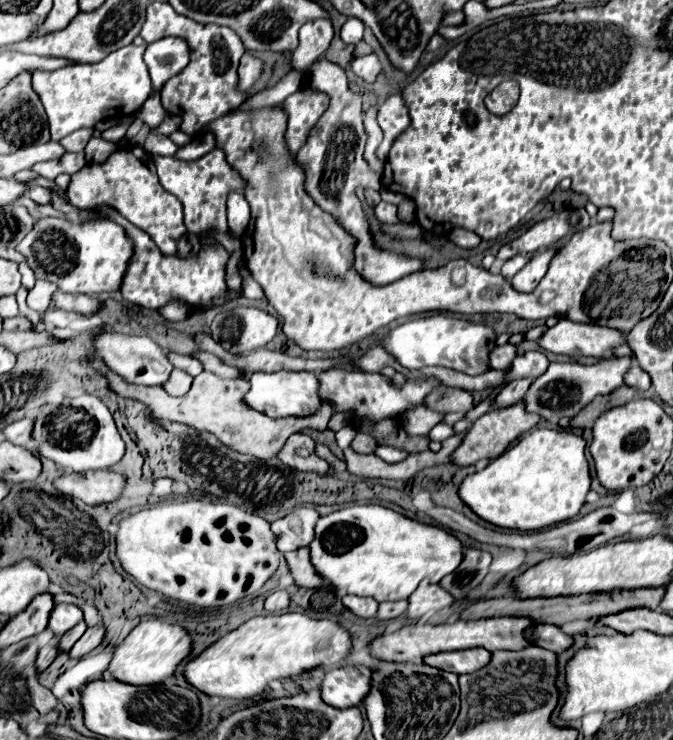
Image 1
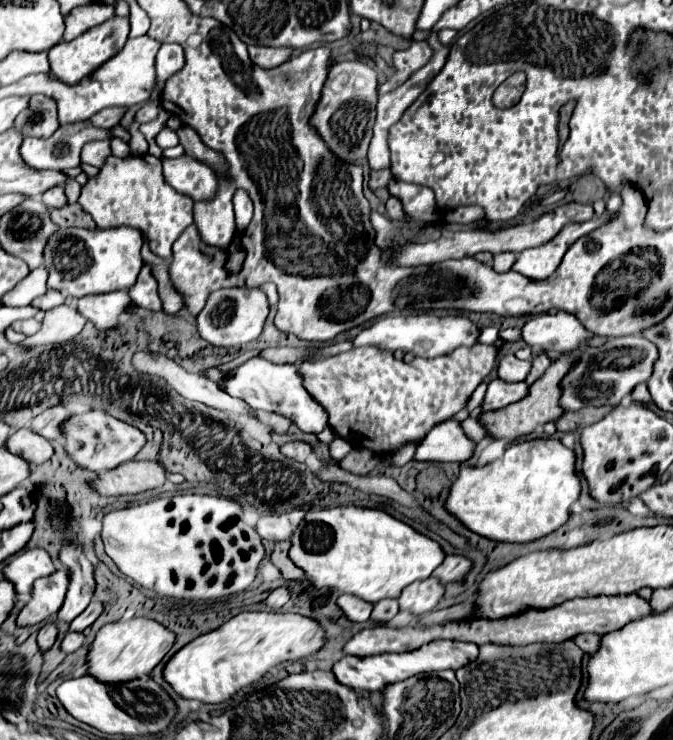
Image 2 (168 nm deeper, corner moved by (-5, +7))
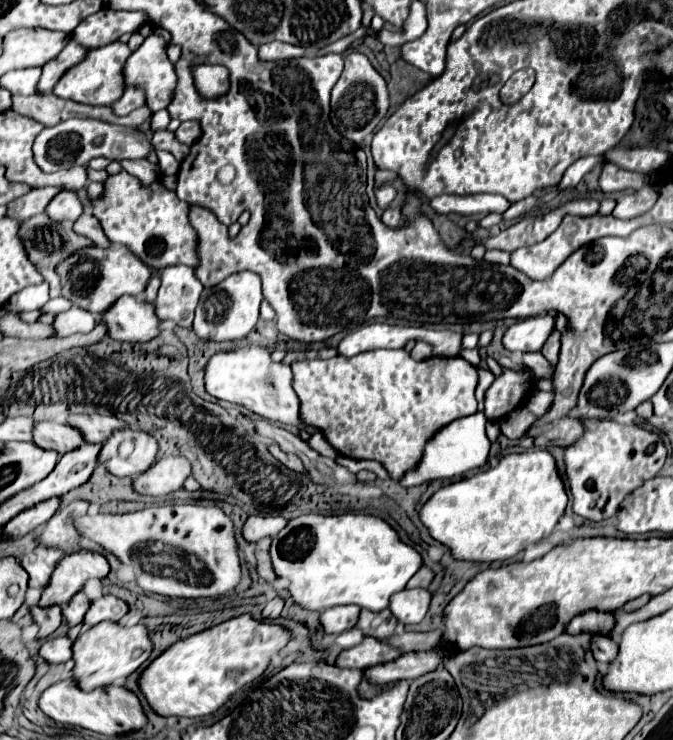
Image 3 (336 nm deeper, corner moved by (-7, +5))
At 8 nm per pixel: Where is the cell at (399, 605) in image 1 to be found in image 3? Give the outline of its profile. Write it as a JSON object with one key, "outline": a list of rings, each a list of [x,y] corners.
{"outline":[[[369,610],[359,612],[357,628],[365,636],[373,636],[377,640],[387,640],[393,634],[395,626],[397,626],[397,622],[395,622],[395,616],[391,614],[391,610],[381,610],[375,614],[371,614]]]}

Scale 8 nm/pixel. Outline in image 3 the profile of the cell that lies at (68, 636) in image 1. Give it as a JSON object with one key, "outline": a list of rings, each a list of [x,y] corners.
{"outline":[[[105,594],[105,596],[91,602],[91,608],[85,614],[83,626],[91,628],[91,626],[95,626],[95,624],[99,624],[103,620],[119,622],[127,614],[127,610],[129,610],[129,606],[127,606],[125,600],[121,600],[117,596],[111,596],[111,594]]]}

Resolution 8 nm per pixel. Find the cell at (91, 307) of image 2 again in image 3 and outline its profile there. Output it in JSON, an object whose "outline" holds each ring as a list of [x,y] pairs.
{"outline":[[[123,296],[107,314],[103,314],[103,322],[109,328],[109,336],[115,340],[129,342],[149,342],[159,336],[159,316],[155,312],[155,304],[141,298],[141,302],[133,296]]]}

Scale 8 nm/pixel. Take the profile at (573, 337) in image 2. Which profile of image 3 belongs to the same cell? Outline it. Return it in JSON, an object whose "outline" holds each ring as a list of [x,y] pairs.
{"outline":[[[549,314],[519,320],[503,334],[503,346],[509,352],[539,352],[553,326],[555,318]]]}

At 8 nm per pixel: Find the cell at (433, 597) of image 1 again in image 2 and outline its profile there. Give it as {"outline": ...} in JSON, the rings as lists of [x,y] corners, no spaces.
{"outline":[[[427,578],[427,580],[417,580],[405,588],[399,596],[399,606],[401,610],[409,610],[415,616],[421,616],[425,612],[431,612],[439,600],[443,598],[445,588],[437,578]]]}

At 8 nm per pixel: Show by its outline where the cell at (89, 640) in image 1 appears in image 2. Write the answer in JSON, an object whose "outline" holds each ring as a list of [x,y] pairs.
{"outline":[[[67,632],[65,638],[63,638],[63,644],[61,644],[61,650],[63,650],[65,654],[71,654],[71,652],[79,650],[79,648],[83,646],[83,642],[85,642],[85,636],[83,636],[83,634]]]}

